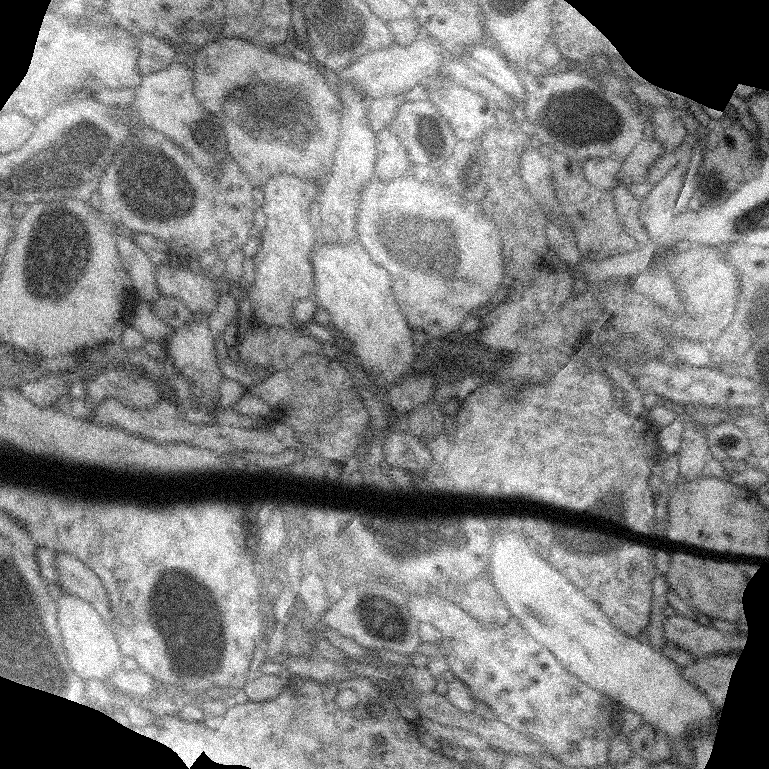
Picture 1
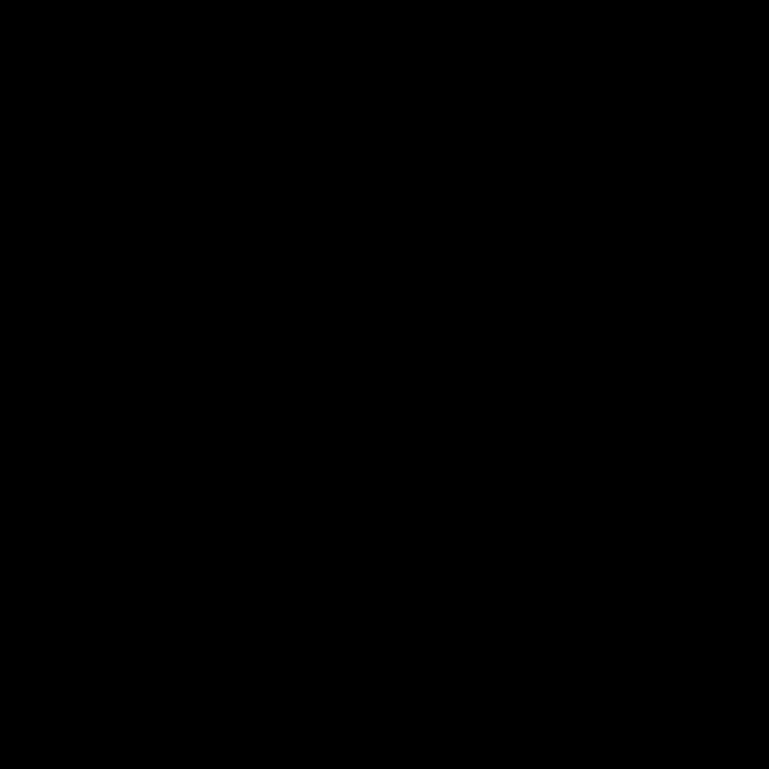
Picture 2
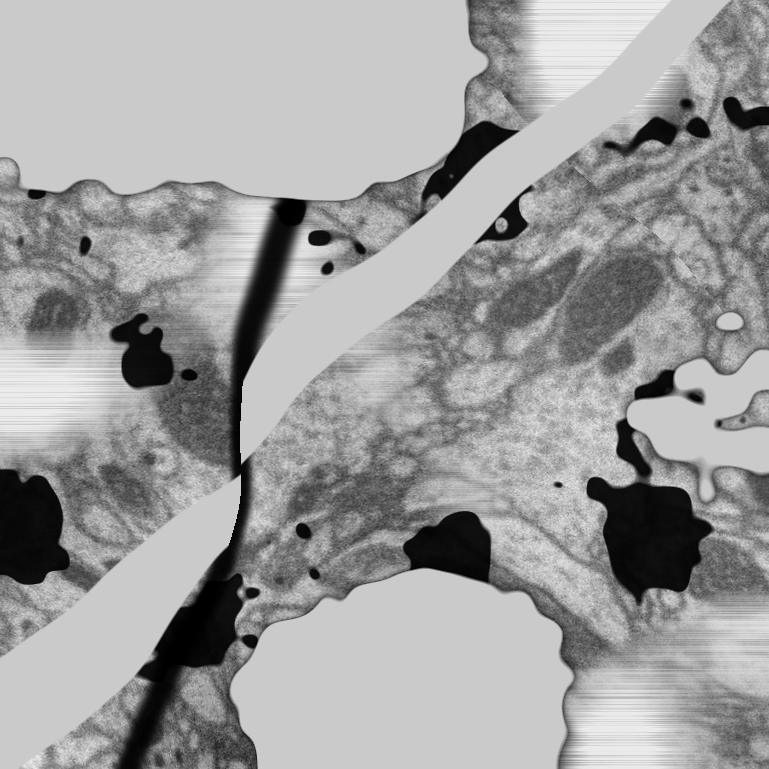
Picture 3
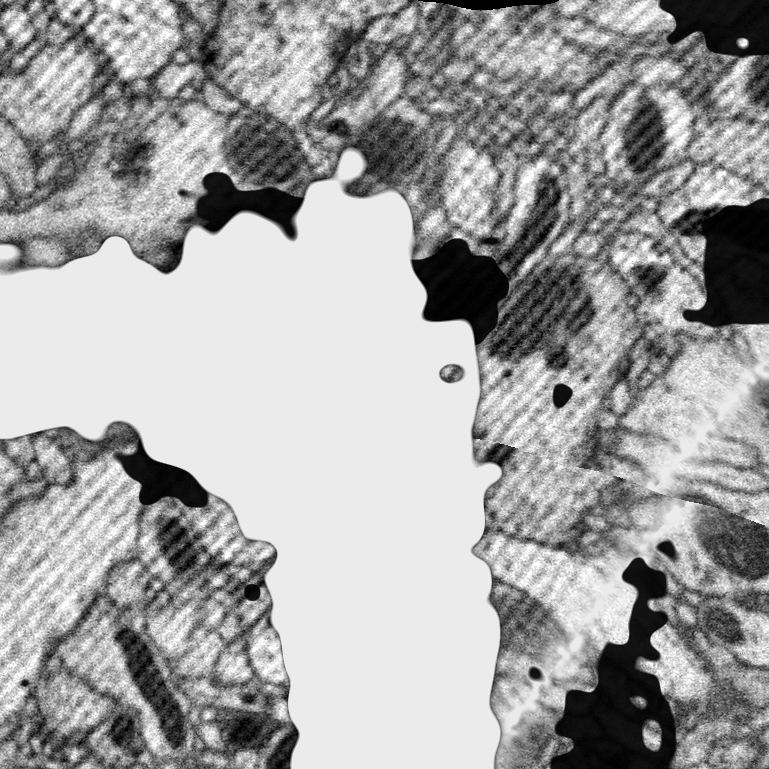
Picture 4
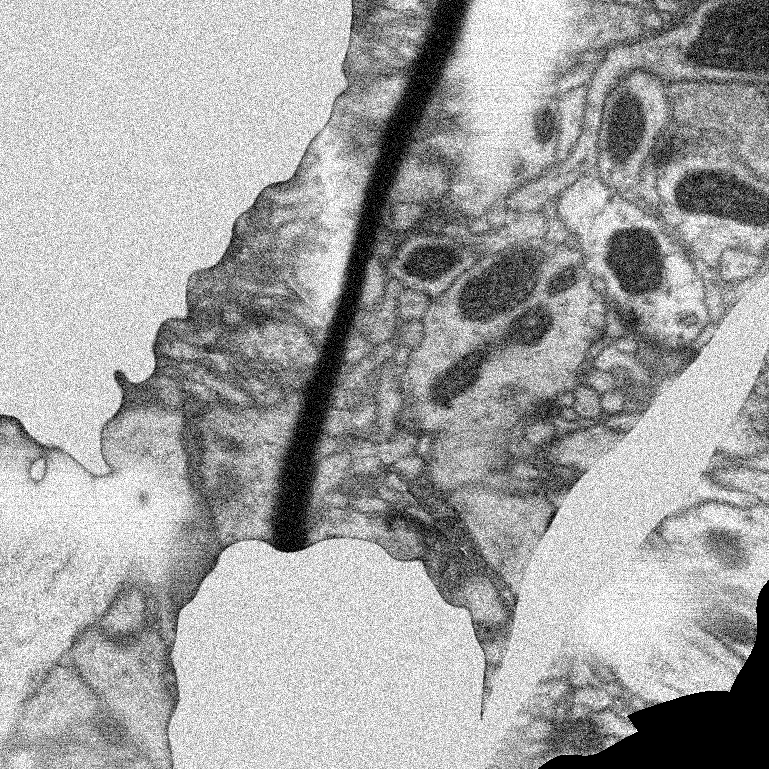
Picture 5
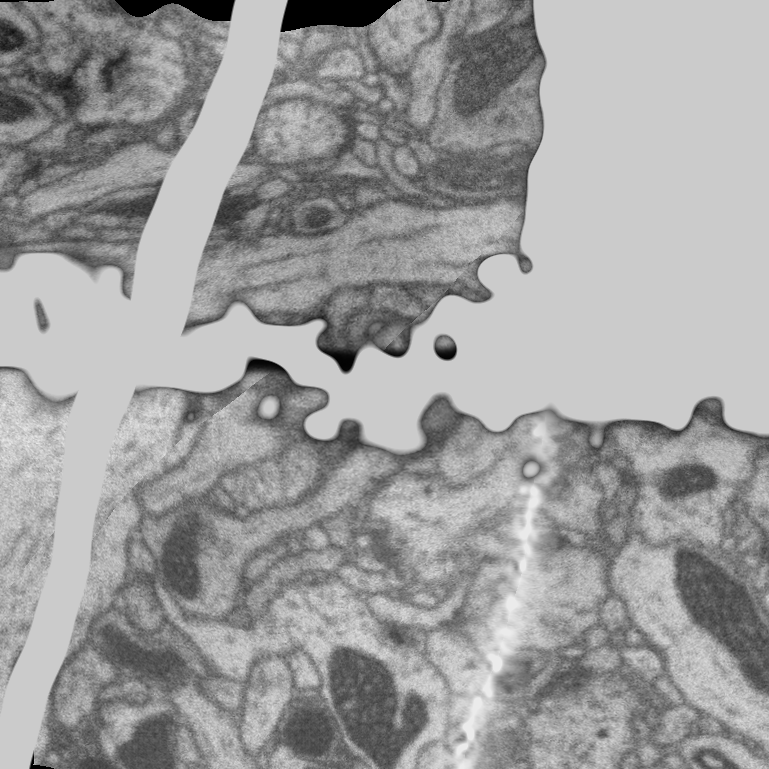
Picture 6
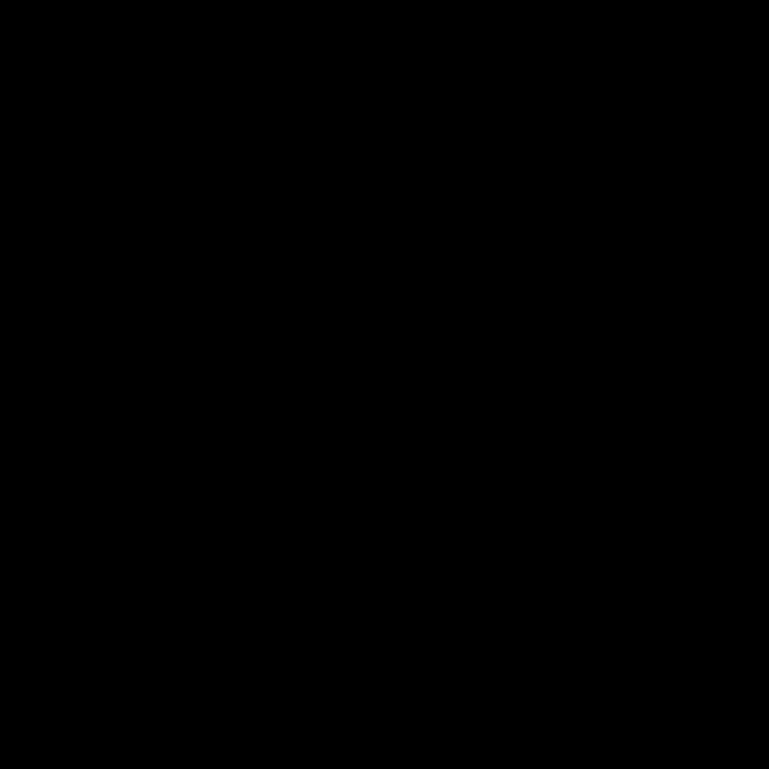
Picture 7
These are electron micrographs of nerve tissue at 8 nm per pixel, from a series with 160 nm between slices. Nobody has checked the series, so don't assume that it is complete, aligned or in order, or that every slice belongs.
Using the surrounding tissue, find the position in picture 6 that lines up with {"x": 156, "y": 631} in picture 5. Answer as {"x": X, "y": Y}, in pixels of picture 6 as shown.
{"x": 173, "y": 586}

